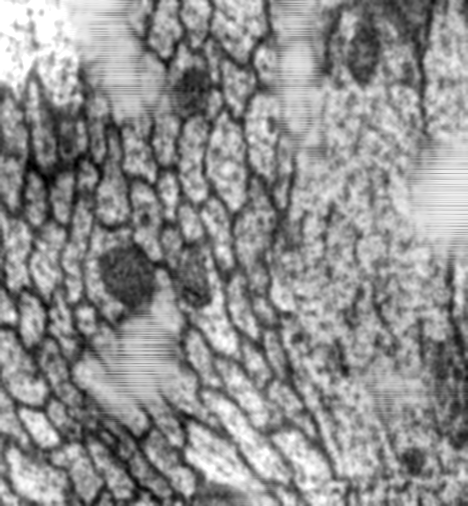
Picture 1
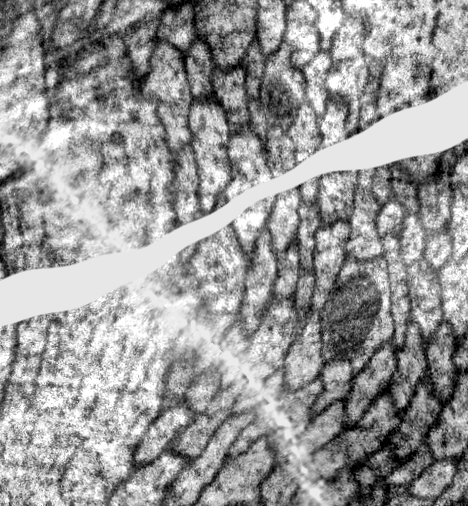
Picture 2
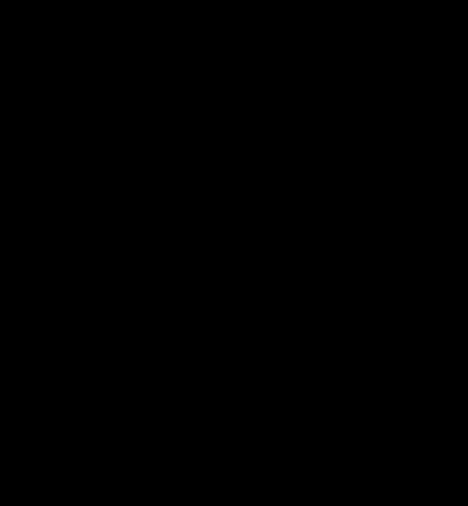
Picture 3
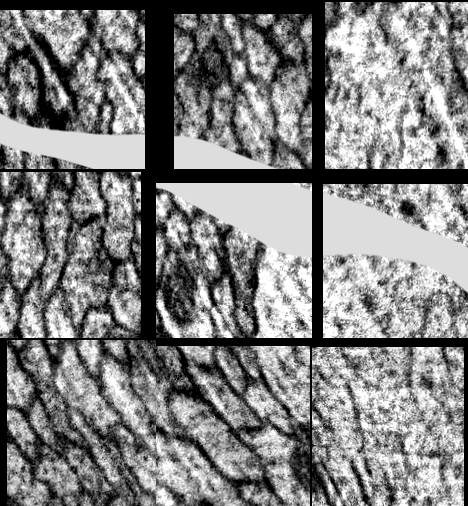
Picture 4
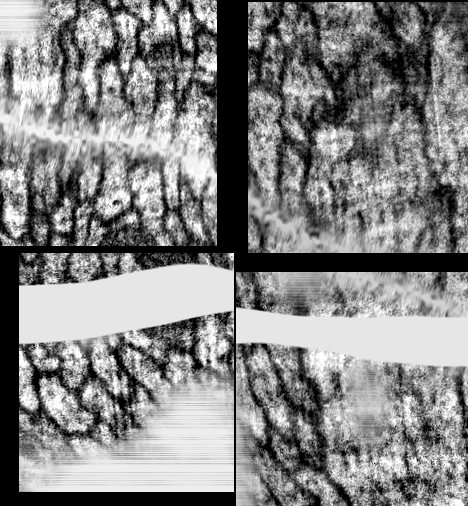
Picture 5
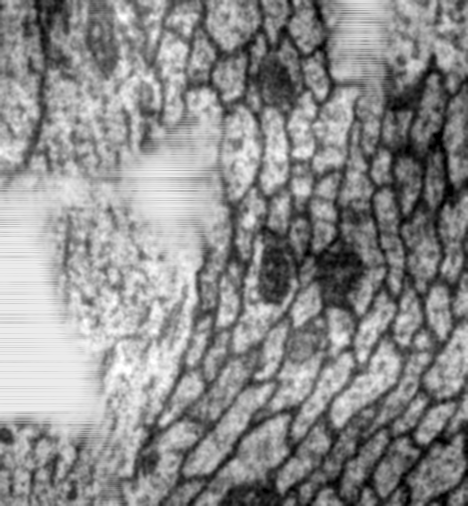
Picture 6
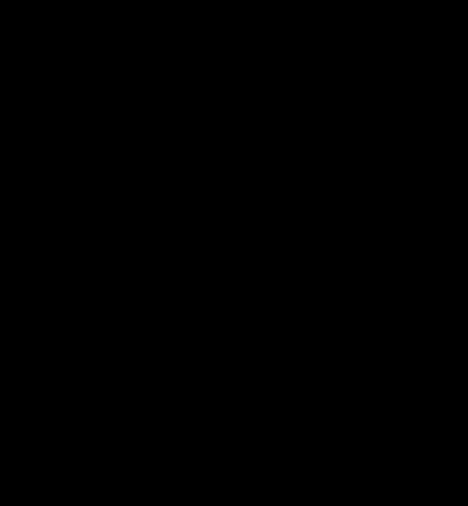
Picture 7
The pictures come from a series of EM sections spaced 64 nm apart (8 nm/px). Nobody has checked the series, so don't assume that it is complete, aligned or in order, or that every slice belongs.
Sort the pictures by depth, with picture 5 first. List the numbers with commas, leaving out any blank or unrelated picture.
5, 2, 1, 6, 4

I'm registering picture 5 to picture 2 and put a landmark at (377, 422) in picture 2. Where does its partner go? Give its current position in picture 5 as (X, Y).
(136, 400)

